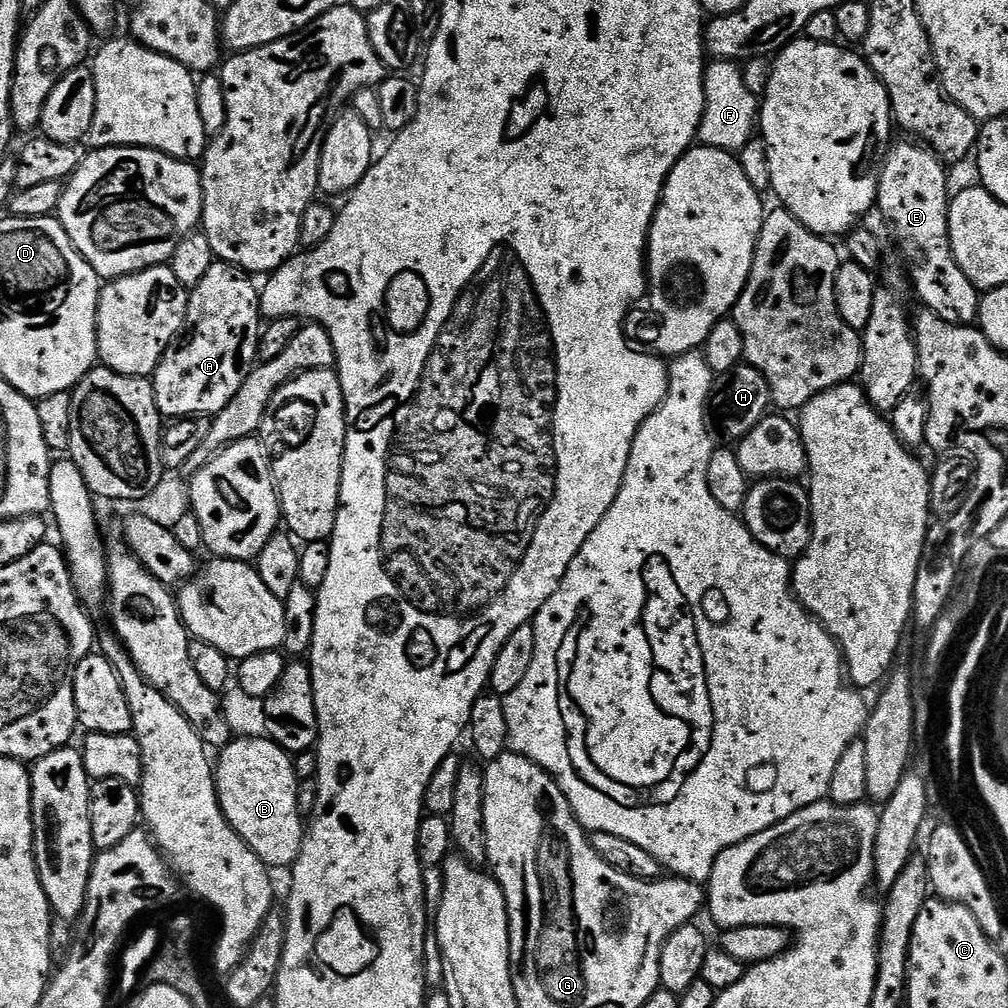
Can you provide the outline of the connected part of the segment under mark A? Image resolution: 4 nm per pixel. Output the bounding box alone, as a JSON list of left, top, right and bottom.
[151,262,262,418]

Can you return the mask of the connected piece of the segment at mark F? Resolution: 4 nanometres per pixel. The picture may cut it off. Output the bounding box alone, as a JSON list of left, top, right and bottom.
[699,59,758,153]

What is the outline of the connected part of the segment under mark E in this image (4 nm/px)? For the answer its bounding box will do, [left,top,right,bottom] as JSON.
[875,142,980,326]

